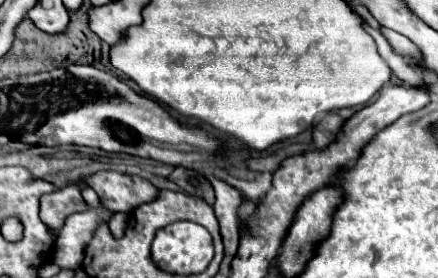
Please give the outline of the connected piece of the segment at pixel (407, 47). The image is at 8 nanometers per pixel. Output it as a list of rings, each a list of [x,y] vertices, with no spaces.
[[[382,29],[384,31],[384,37],[390,41],[390,45],[404,57],[420,57],[418,49],[412,45],[412,41],[408,41],[406,37],[402,37],[400,33],[394,33],[390,29]]]

